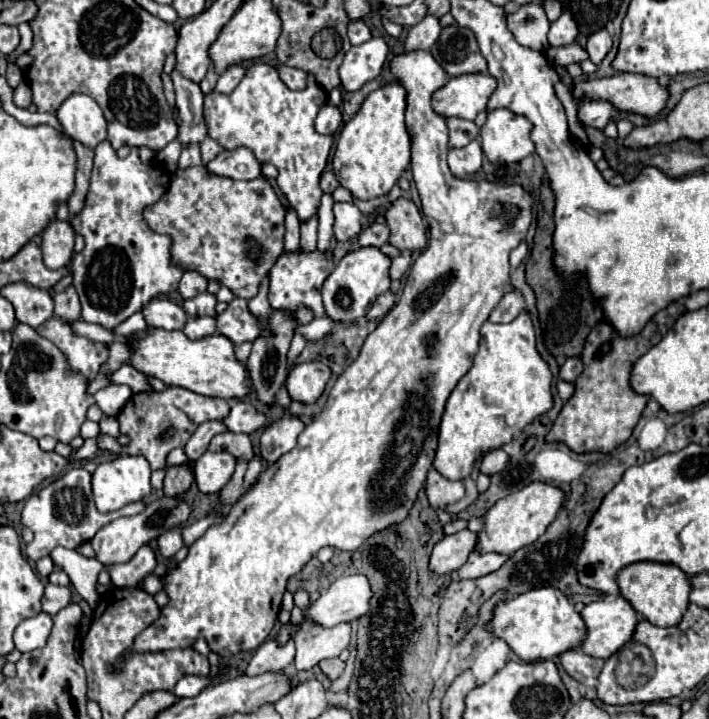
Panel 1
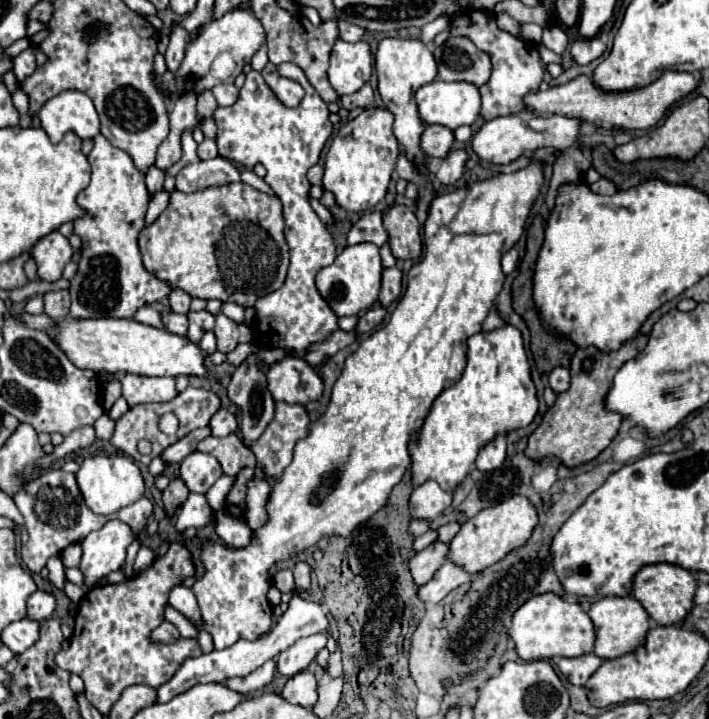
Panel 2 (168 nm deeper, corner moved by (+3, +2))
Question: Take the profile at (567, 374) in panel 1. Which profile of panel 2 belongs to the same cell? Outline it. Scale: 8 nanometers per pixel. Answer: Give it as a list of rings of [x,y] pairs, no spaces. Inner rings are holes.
[[[554,368],[550,374],[548,374],[548,384],[550,388],[560,394],[560,392],[566,392],[568,386],[570,386],[570,372],[566,368]]]

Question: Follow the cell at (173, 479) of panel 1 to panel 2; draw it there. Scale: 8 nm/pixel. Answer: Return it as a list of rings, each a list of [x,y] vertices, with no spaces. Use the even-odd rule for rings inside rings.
[[[172,480],[170,482],[170,486],[168,486],[168,490],[164,490],[162,492],[162,500],[164,500],[164,508],[166,508],[166,516],[168,518],[172,518],[174,516],[174,512],[184,504],[184,500],[188,498],[188,488],[184,486],[184,482],[182,480]]]

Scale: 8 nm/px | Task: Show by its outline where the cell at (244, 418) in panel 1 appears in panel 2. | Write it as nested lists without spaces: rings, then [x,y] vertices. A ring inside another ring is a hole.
[[[222,408],[210,418],[210,430],[212,430],[212,436],[222,438],[222,436],[228,436],[228,434],[236,432],[238,430],[238,422],[236,422],[232,412]]]

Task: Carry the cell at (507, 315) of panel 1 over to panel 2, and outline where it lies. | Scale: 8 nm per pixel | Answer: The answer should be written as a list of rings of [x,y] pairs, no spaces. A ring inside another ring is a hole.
[[[492,308],[492,310],[490,310],[490,314],[488,314],[488,316],[486,316],[486,320],[484,320],[482,332],[490,332],[490,330],[496,330],[498,326],[504,326],[504,322],[502,322],[502,318],[498,316],[498,310],[496,310],[496,308]]]

